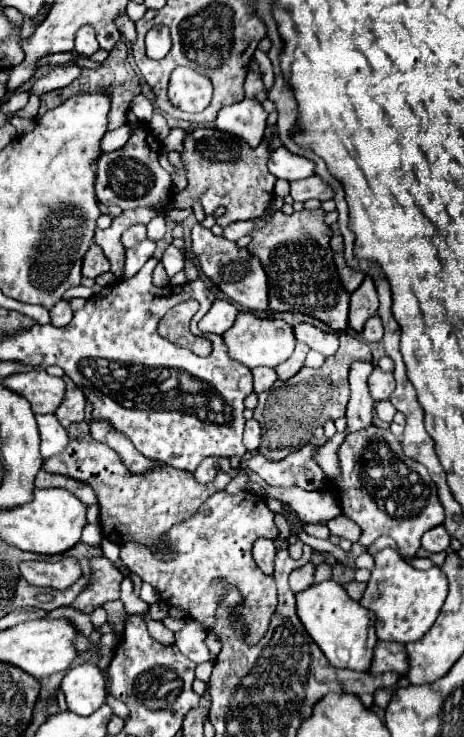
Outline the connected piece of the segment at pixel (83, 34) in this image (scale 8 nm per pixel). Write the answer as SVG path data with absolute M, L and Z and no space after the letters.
M83 26L83 28L79 28L79 32L77 32L77 36L75 36L75 52L79 54L79 56L91 56L91 54L95 54L99 50L99 44L97 44L97 40L95 40L95 32L93 32L93 28L91 26Z

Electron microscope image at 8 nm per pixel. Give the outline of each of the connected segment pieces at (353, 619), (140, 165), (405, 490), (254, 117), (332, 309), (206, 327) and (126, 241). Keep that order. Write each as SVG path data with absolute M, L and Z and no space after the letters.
M327 580L317 586L313 584L309 590L297 594L297 614L331 666L369 672L373 662L373 648L379 640L375 634L375 614L363 608L359 602L351 600L339 582Z
M139 128L131 140L115 150L101 154L97 160L97 198L103 206L119 206L121 210L133 210L139 206L155 206L159 202L169 202L171 198L171 176L159 164L161 144L145 128Z
M369 426L349 434L339 446L337 456L341 476L331 482L331 486L337 492L343 514L363 530L359 544L369 548L379 536L389 534L397 542L397 550L403 558L415 558L421 546L421 536L443 524L443 506L425 466L407 458L401 442L391 430L379 426Z
M245 98L237 104L225 106L219 112L215 126L219 130L245 138L245 142L249 142L249 146L257 146L263 140L267 116L269 114L263 110L261 102L257 102L253 98Z
M281 210L267 220L265 226L249 232L251 242L247 244L249 254L261 260L269 280L269 310L273 312L301 312L325 322L333 330L347 330L349 292L343 288L329 240L331 228L323 222L325 210L303 210L291 216Z
M215 300L211 310L201 318L199 330L201 332L213 332L213 334L223 334L229 330L237 318L239 310L227 302L227 300Z
M133 224L125 234L123 234L123 246L125 248L131 248L133 244L137 244L137 242L141 242L141 240L145 240L147 238L147 228L143 226L143 224Z

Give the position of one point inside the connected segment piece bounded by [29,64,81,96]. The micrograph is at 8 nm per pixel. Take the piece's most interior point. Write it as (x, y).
(60, 76)

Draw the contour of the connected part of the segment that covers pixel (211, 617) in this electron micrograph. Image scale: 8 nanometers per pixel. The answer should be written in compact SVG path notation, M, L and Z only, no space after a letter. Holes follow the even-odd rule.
M243 490L237 494L229 494L229 492L217 492L213 494L207 502L201 504L201 508L197 510L197 514L181 524L177 524L173 528L173 532L167 534L169 544L177 550L177 556L169 562L163 562L159 558L155 558L155 554L147 548L147 546L139 546L139 544L125 544L121 546L121 562L133 572L137 574L143 582L149 582L157 592L159 592L159 600L163 604L167 604L169 608L179 608L183 612L187 612L189 616L193 616L193 620L201 622L201 624L215 624L215 610L221 602L221 598L225 596L229 586L235 586L243 598L245 604L241 608L241 620L245 622L245 626L249 626L249 638L245 638L247 642L257 642L257 638L261 638L261 634L265 634L265 626L269 626L269 618L273 616L273 606L277 606L277 588L275 588L275 580L269 578L267 574L261 574L261 570L257 570L257 564L251 558L251 550L253 550L253 542L259 538L269 538L275 540L279 536L279 530L275 526L275 516L273 512L267 508L265 500L259 498L255 492ZM219 578L225 584L219 584L217 588L211 586L211 582Z

